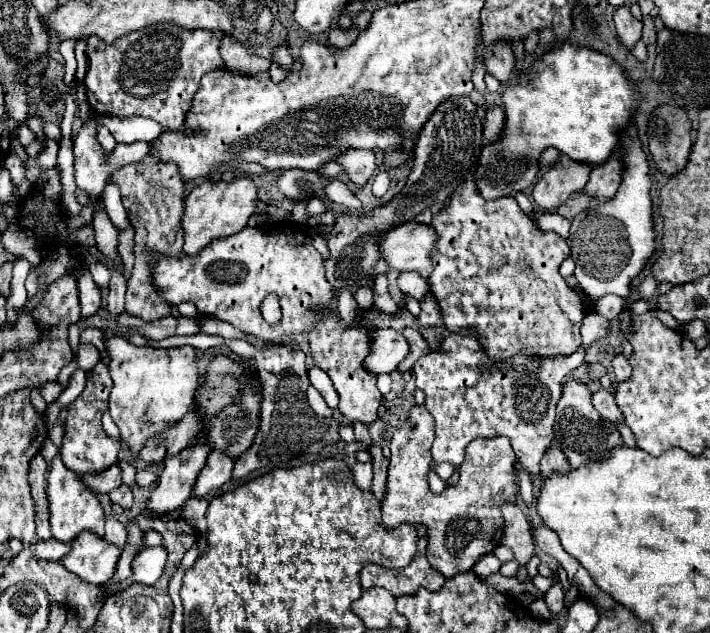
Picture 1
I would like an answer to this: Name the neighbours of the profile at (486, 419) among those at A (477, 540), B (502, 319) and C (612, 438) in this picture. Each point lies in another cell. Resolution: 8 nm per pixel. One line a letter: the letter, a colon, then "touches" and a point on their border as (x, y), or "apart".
A: touches (489, 437)
B: touches (520, 353)
C: touches (555, 415)

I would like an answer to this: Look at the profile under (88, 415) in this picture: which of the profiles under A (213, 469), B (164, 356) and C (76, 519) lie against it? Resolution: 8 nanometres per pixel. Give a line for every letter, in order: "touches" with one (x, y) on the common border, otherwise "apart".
A: apart
B: touches (112, 384)
C: touches (67, 467)

